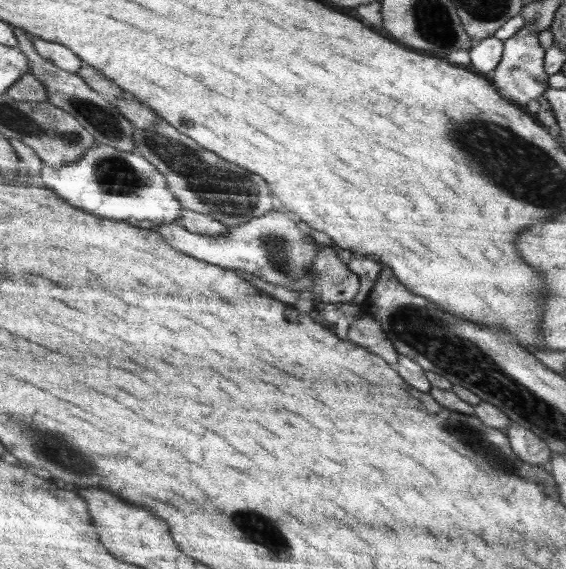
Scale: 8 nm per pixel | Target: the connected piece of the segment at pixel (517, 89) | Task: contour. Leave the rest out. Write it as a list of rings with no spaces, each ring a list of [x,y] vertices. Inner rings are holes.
[[[531,23],[523,25],[515,36],[504,40],[503,44],[502,57],[493,72],[492,85],[504,99],[526,108],[529,100],[539,98],[549,88],[549,76],[544,69],[546,50],[541,47],[536,26]]]

